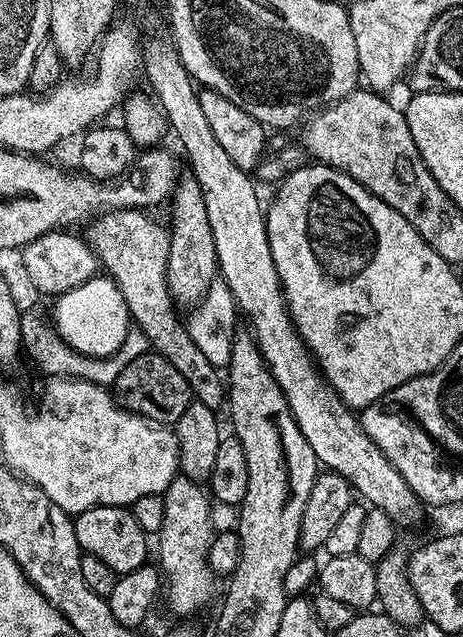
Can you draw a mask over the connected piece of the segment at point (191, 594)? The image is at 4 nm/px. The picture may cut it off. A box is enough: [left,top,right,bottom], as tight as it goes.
[157,476,217,620]

